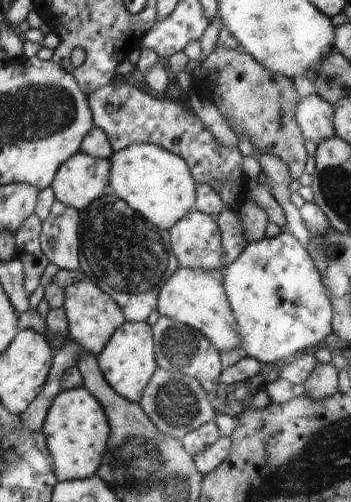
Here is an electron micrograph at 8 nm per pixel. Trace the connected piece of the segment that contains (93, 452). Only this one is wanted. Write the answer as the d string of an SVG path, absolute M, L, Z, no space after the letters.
M84 387L62 390L51 403L42 430L44 437L46 437L48 452L55 459L55 474L58 481L81 480L91 478L98 473L103 463L105 452L107 451L111 426L103 406L89 390Z

